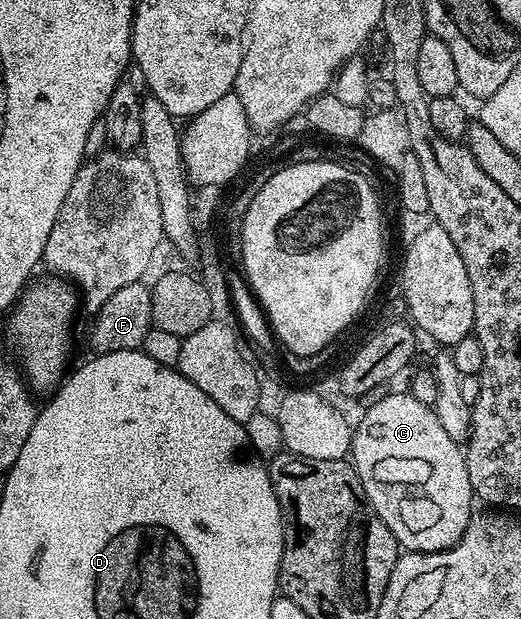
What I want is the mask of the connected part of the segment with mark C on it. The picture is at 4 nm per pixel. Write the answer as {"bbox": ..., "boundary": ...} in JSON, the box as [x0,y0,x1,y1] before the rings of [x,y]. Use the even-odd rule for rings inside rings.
{"bbox":[350,393,474,551],"boundary":[[[390,393],[378,405],[365,410],[360,416],[362,416],[360,424],[357,425],[356,423],[352,431],[350,462],[356,469],[357,477],[360,478],[360,484],[365,497],[368,498],[369,505],[376,510],[376,516],[388,526],[390,533],[394,533],[396,542],[400,544],[401,548],[408,551],[444,551],[447,547],[456,546],[474,514],[474,508],[472,508],[474,496],[470,485],[470,473],[466,469],[461,444],[454,442],[450,437],[450,433],[446,433],[446,429],[442,429],[442,421],[438,421],[435,410],[422,405],[422,401],[415,399],[411,393],[404,393],[404,395]]]}

